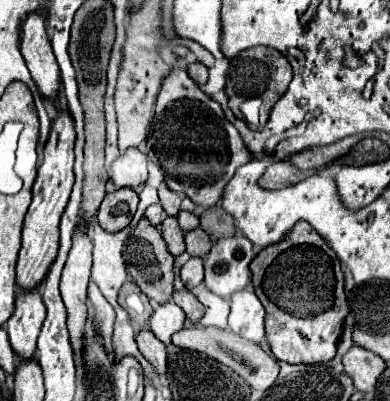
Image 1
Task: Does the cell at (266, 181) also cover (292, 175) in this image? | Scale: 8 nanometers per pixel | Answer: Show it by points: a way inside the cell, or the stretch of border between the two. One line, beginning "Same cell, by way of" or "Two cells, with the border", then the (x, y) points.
Same cell, by way of (279, 179)

